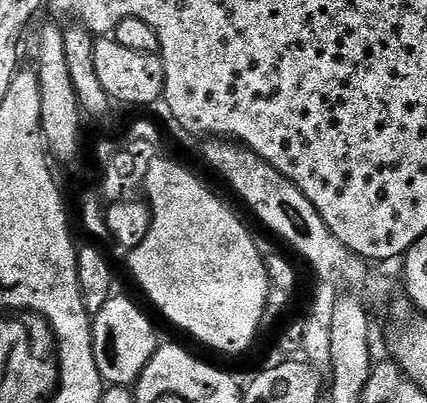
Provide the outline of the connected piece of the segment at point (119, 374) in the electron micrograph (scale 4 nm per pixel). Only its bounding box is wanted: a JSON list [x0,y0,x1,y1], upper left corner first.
[91,295,161,387]

